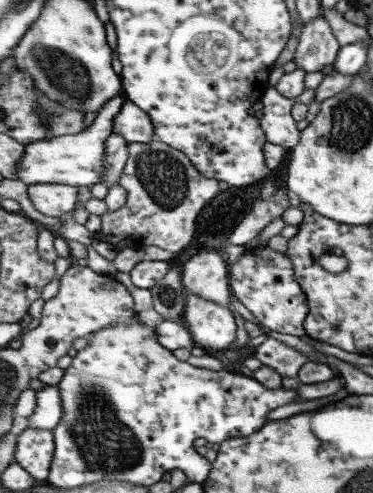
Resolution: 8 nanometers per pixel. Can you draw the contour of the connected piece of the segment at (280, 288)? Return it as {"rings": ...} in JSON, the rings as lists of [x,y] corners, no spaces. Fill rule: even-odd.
{"rings":[[[255,246],[243,252],[229,269],[230,292],[259,324],[281,334],[298,337],[305,335],[303,324],[308,313],[306,296],[294,279],[291,261],[285,252],[273,251],[267,246]]]}

